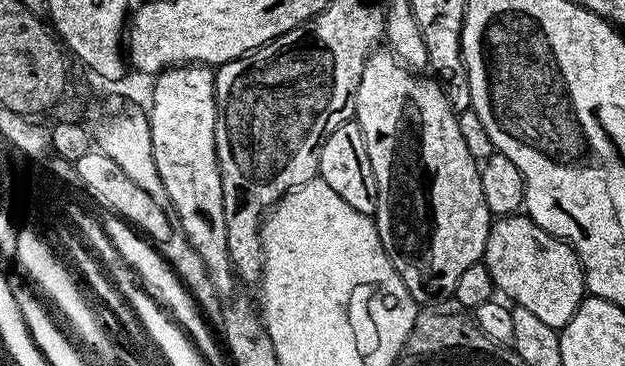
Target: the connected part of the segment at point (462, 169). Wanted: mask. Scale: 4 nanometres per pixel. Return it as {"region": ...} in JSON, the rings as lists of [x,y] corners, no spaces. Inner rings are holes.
{"region":[[[390,50],[372,52],[357,86],[353,117],[365,138],[365,150],[369,150],[373,166],[379,195],[373,219],[381,246],[385,246],[397,274],[401,274],[409,294],[420,306],[454,297],[457,278],[468,266],[482,261],[493,223],[489,206],[485,206],[485,193],[481,191],[480,165],[469,154],[465,138],[461,138],[459,117],[443,93],[443,85],[438,79],[427,78],[400,64]]]}

